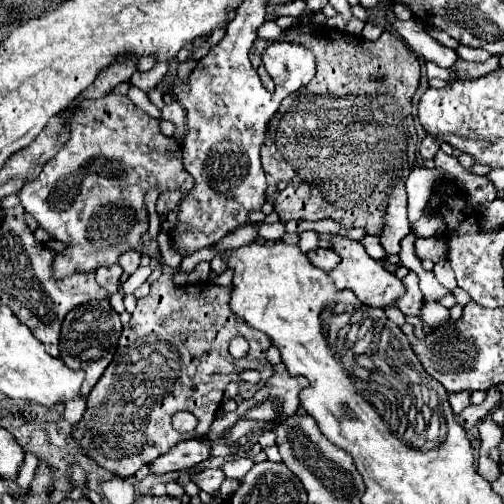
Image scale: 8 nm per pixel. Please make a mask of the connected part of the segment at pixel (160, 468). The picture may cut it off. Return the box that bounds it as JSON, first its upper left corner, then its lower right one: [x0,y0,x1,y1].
[150,438,212,474]

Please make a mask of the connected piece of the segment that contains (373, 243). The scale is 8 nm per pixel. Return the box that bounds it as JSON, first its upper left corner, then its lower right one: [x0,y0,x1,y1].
[362,236,386,260]

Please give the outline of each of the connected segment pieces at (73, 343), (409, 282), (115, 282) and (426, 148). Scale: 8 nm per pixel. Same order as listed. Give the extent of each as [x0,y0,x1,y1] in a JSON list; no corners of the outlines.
[[60,298,122,396],[396,272,424,316],[96,264,122,294],[420,136,440,160]]

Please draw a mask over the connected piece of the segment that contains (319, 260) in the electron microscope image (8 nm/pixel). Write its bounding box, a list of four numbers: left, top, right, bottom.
[308,248,340,272]

